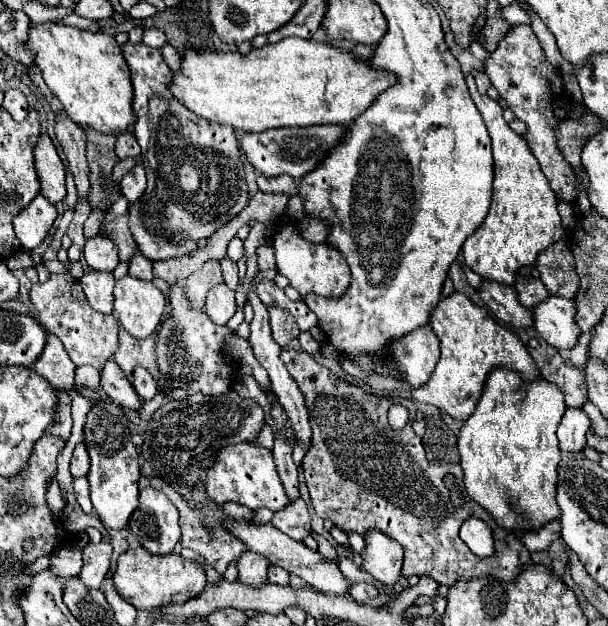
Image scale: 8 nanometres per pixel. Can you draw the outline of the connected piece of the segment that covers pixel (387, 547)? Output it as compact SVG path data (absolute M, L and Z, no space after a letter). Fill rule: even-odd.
M369 531L363 535L365 549L361 551L363 569L379 579L383 585L393 585L399 581L403 551L401 545L383 531Z

